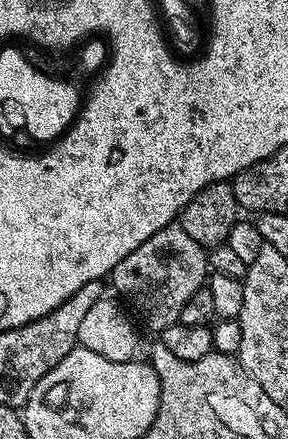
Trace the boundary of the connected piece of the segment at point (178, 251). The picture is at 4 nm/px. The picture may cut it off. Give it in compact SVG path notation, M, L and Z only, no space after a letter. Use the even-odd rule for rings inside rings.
M181 224L166 225L160 231L156 231L156 235L152 235L152 239L144 239L144 243L140 243L140 247L136 247L136 251L132 251L132 255L128 255L124 259L120 259L120 263L116 263L112 274L113 281L114 289L119 293L117 296L119 298L127 297L131 305L129 308L134 313L138 312L142 316L143 323L148 328L155 329L155 334L161 335L168 327L179 324L180 311L188 303L188 299L207 284L208 253L203 245L196 243L196 239L192 239L192 235L188 235L188 231L182 229Z

